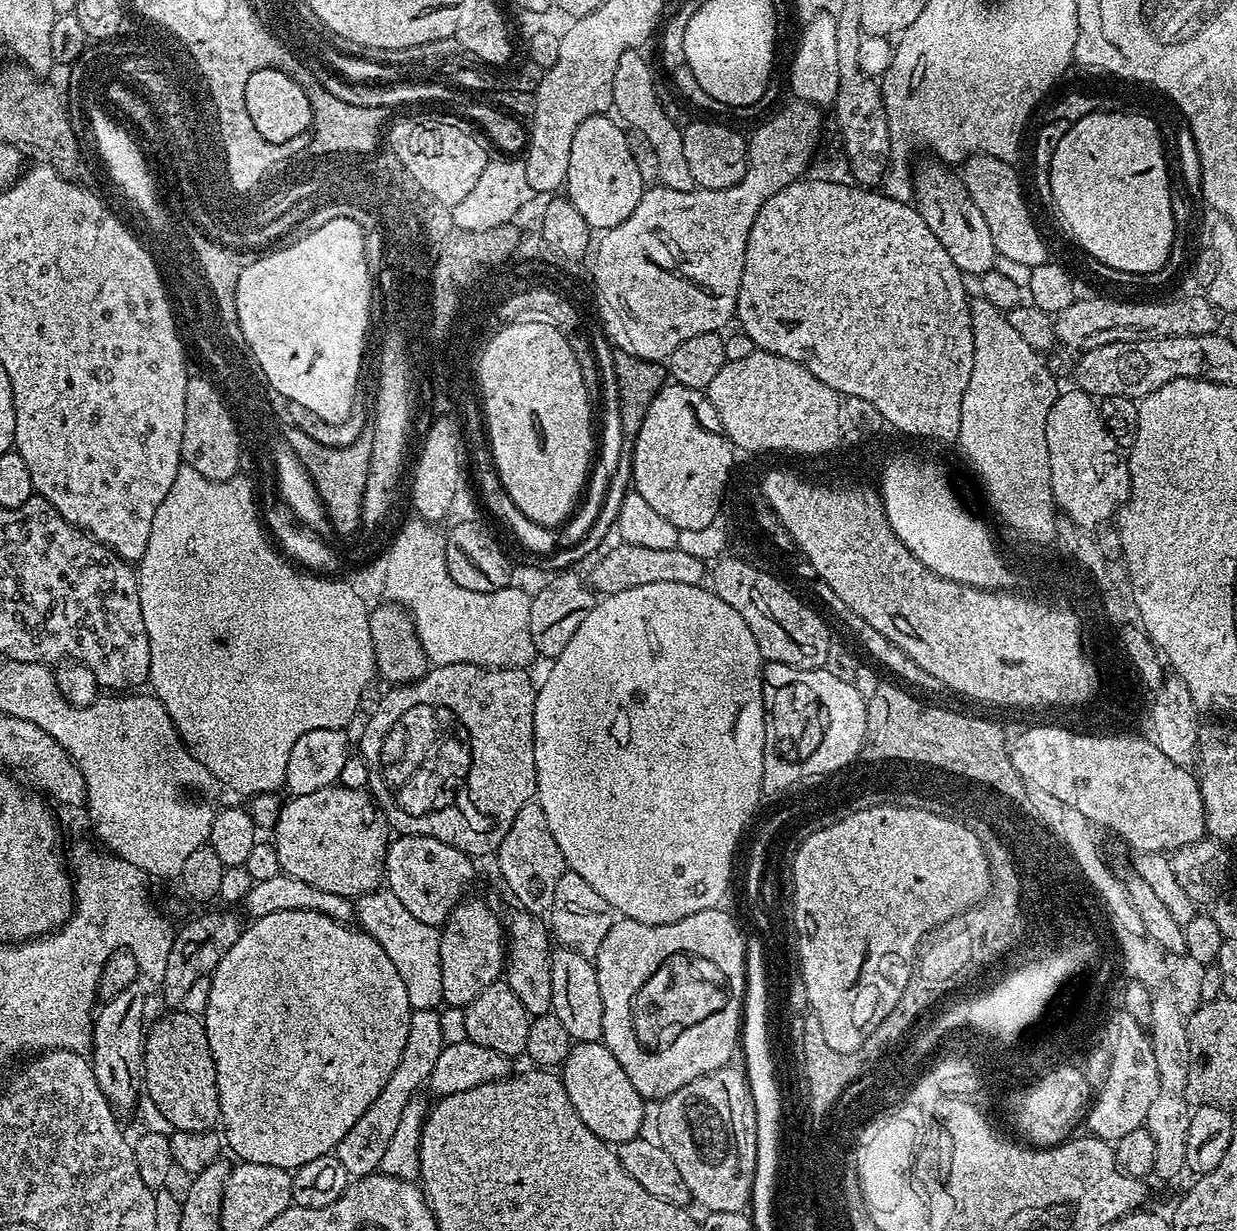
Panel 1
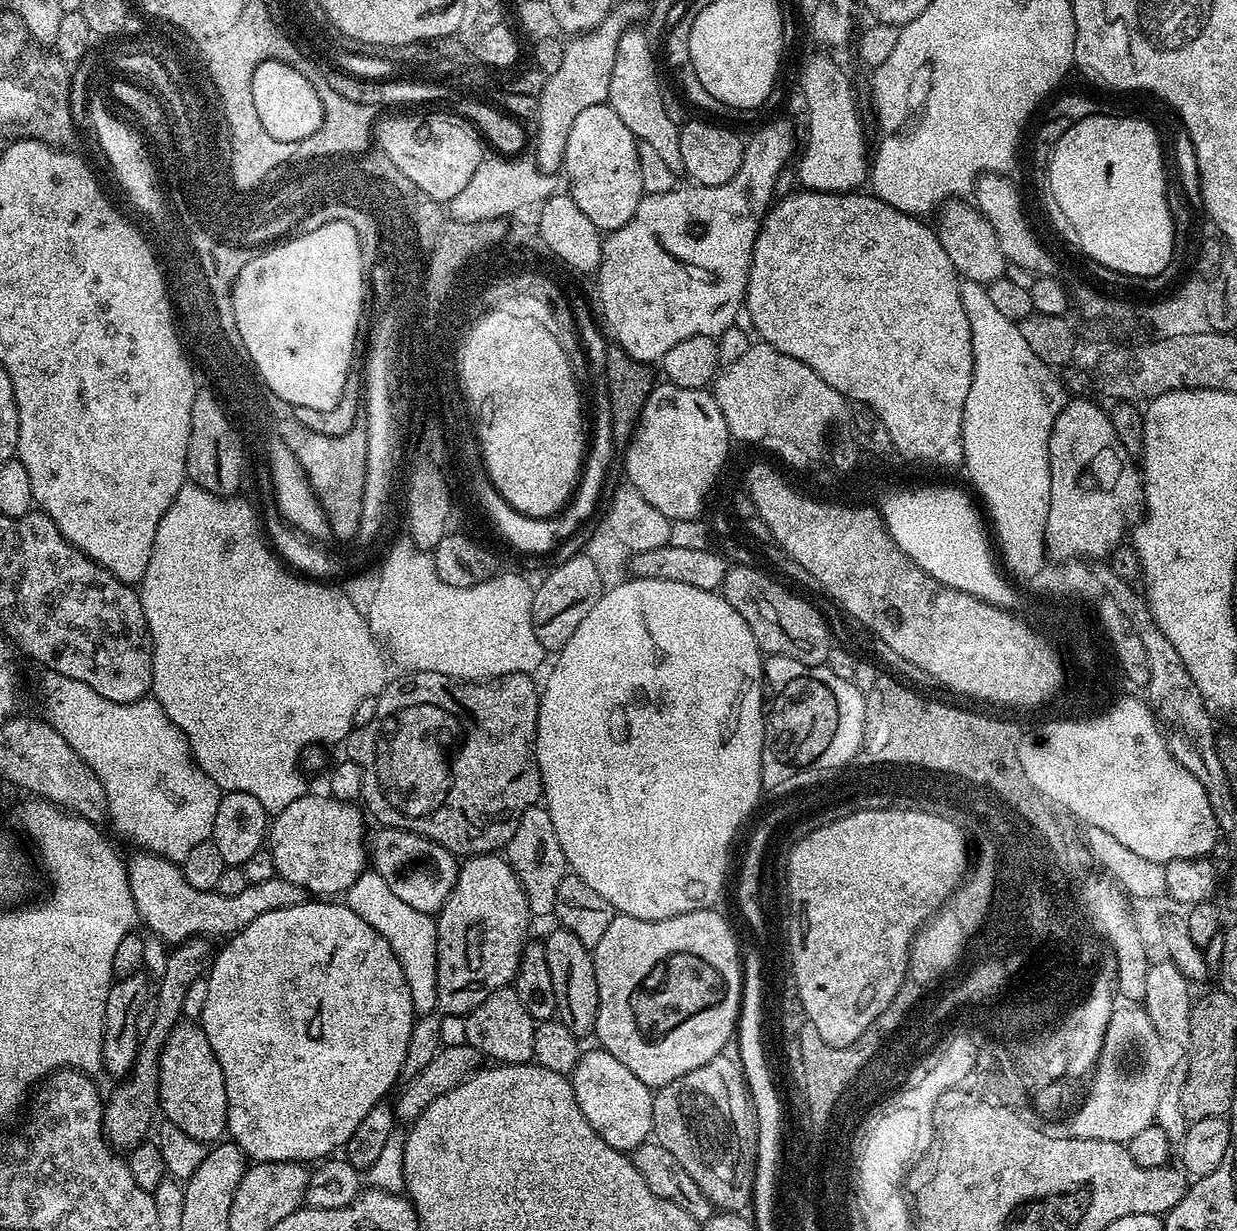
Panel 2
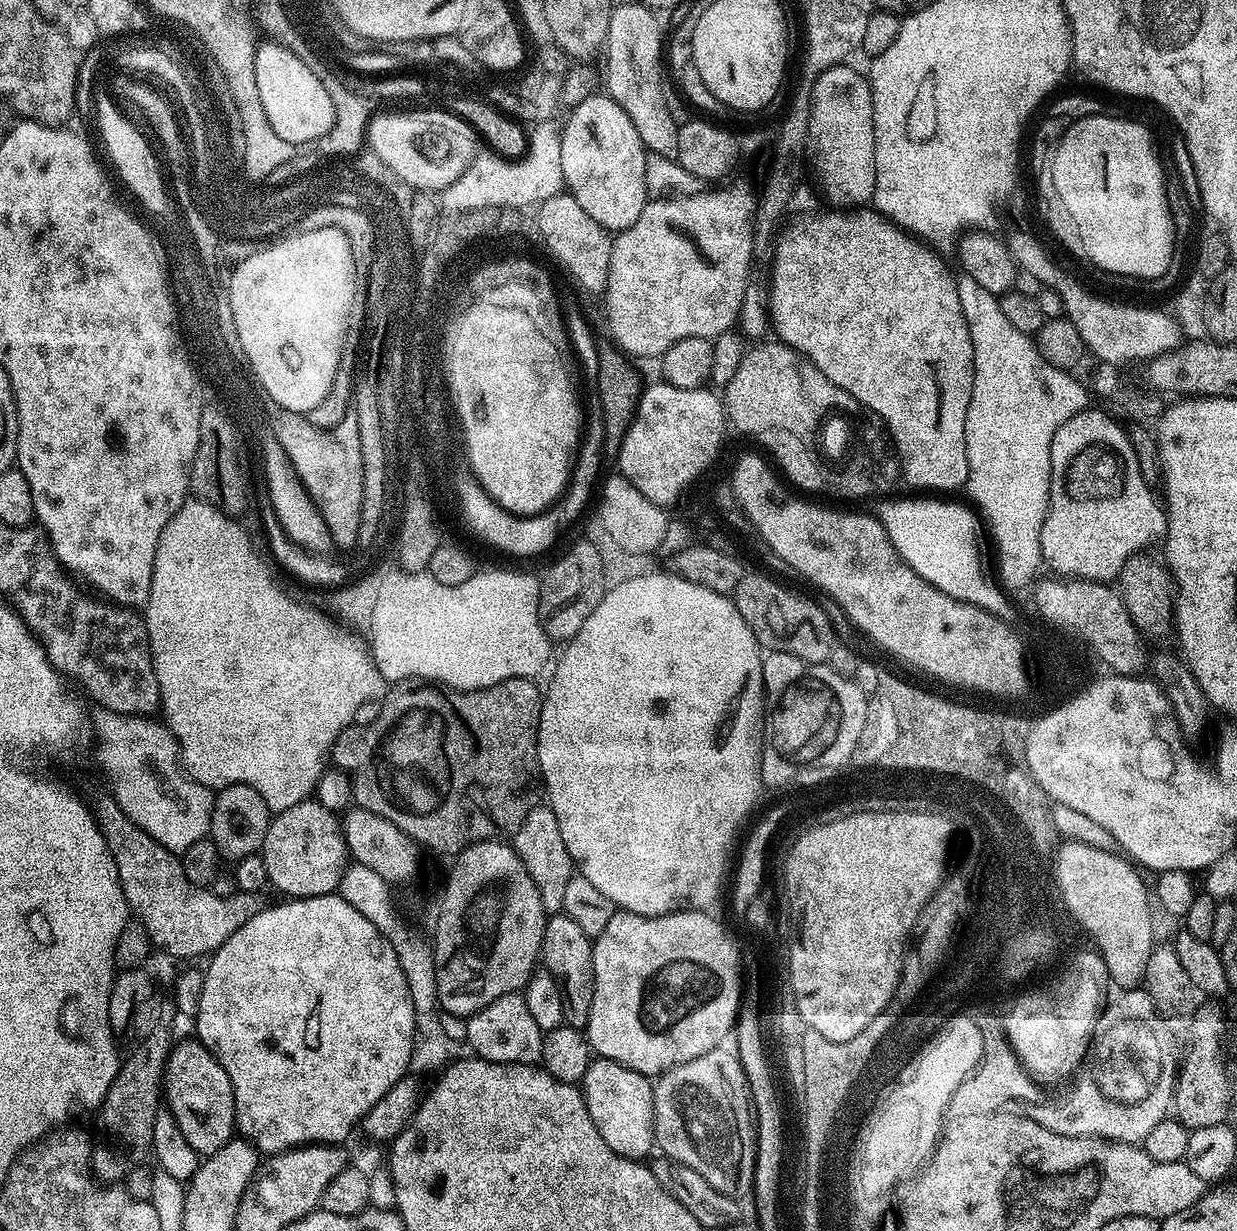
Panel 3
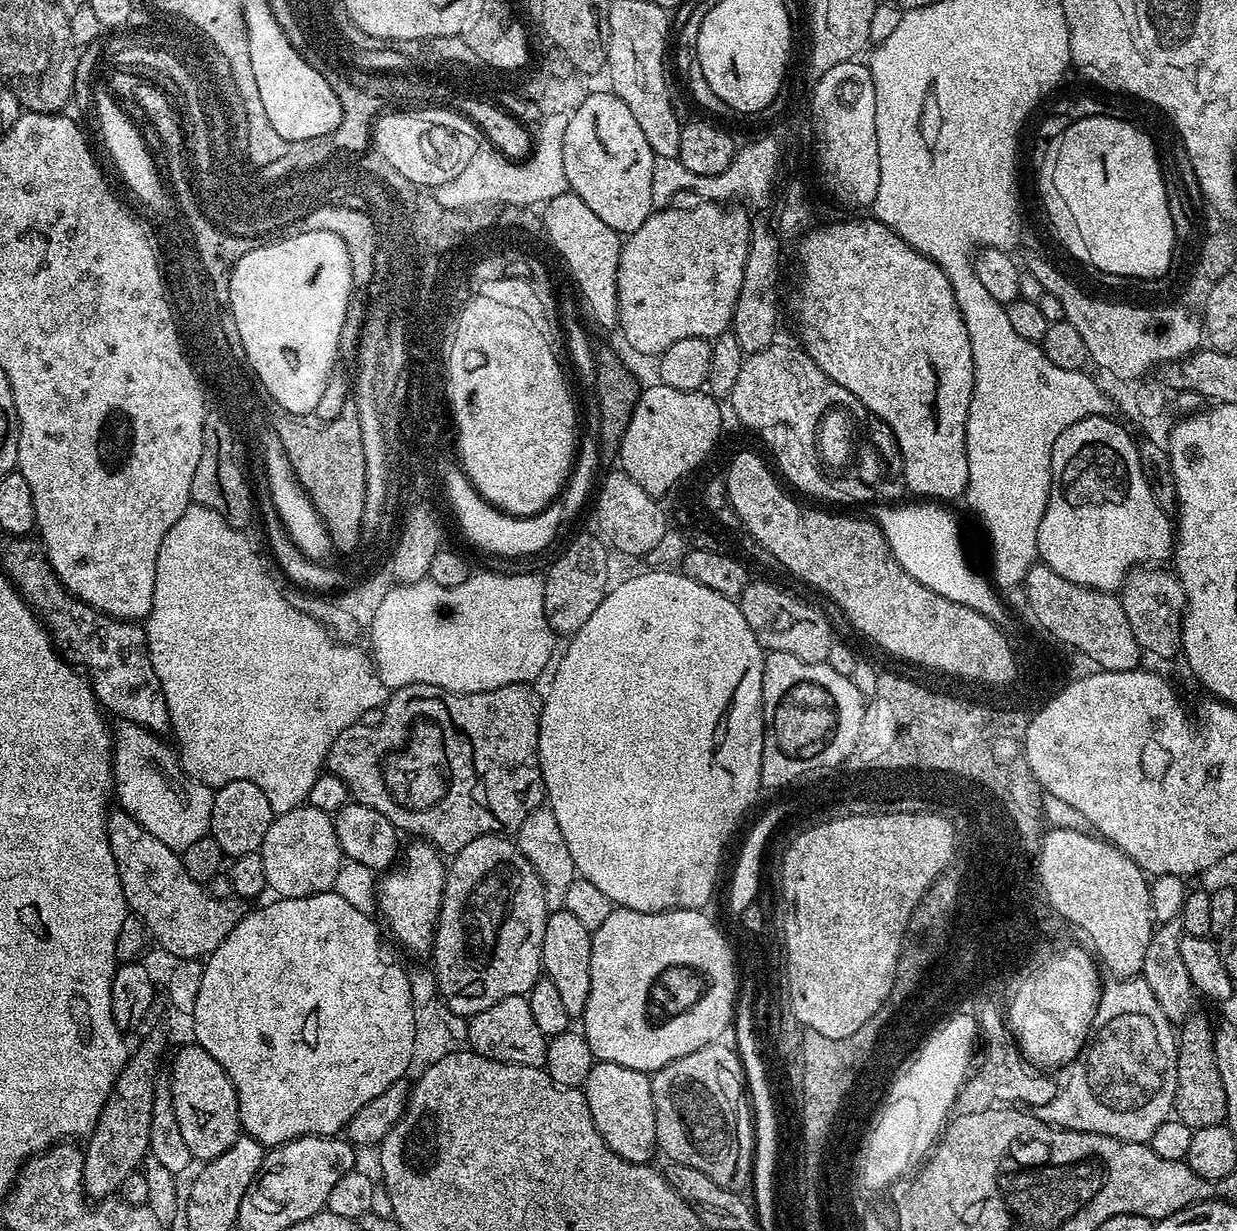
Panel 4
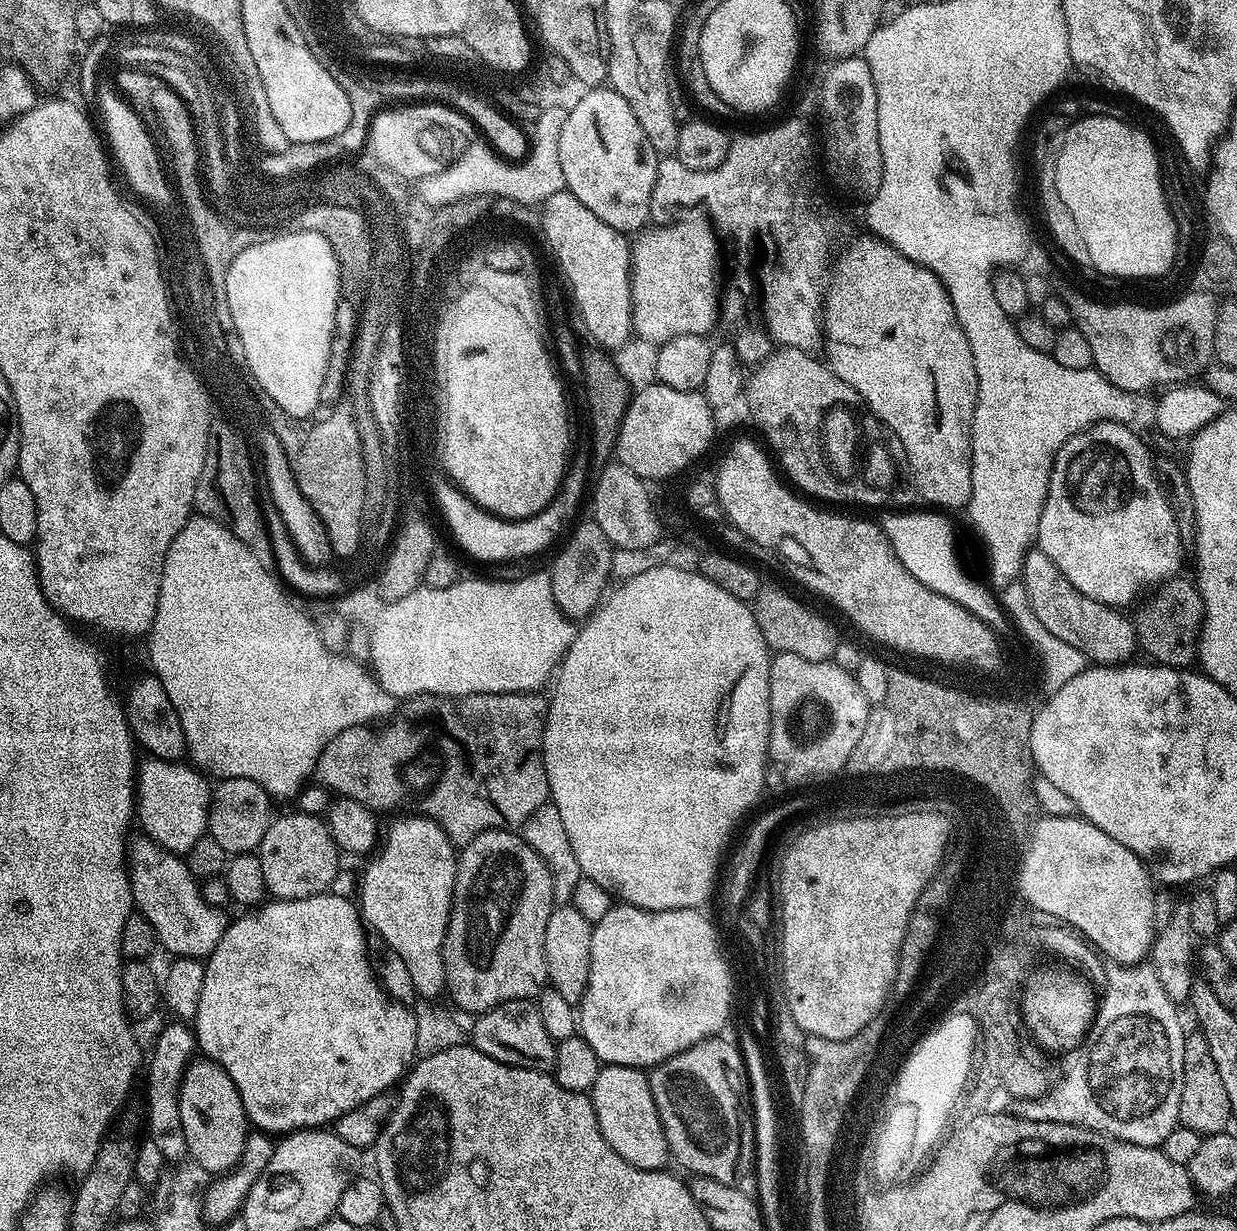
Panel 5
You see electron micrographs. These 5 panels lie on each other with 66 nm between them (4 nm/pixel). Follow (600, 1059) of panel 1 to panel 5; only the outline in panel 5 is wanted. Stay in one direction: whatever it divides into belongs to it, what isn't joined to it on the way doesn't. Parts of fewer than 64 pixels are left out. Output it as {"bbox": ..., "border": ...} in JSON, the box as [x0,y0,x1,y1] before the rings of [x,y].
{"bbox":[590,1064,670,1172],"border":[[[604,1064],[598,1078],[594,1078],[590,1095],[602,1138],[606,1138],[606,1142],[610,1142],[613,1150],[626,1158],[630,1166],[659,1172],[667,1165],[664,1163],[669,1163],[670,1153],[664,1128],[660,1124],[648,1076],[641,1069],[621,1064]]]}

